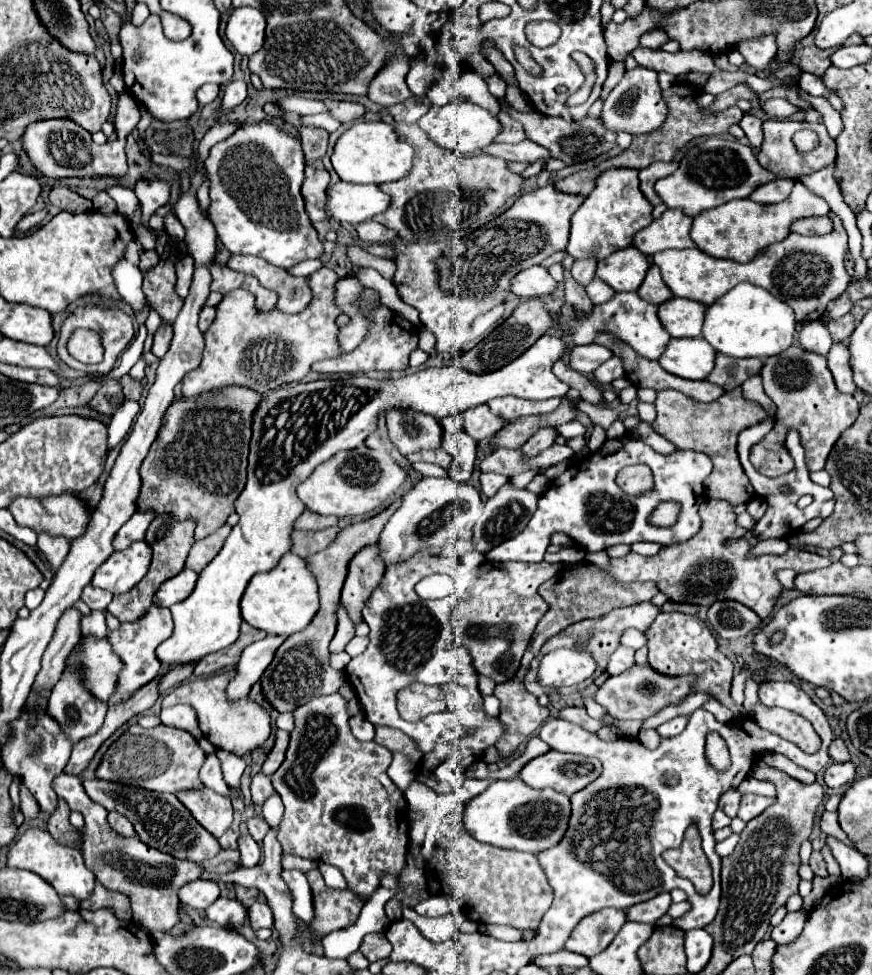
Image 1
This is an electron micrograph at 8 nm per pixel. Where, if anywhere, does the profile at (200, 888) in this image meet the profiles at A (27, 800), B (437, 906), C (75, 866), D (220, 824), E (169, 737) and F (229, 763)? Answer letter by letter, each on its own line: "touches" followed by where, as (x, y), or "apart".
A: apart
B: apart
C: apart
D: apart
E: apart
F: apart

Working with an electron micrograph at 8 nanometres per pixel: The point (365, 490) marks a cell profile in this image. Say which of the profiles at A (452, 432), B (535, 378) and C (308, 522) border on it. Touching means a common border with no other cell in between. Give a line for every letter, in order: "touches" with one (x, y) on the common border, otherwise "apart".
A: apart
B: touches (317, 467)
C: touches (323, 514)

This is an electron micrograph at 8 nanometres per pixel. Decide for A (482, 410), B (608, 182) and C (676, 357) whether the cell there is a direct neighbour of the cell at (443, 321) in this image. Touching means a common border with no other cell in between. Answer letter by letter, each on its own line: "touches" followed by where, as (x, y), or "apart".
A: apart
B: touches (570, 220)
C: apart

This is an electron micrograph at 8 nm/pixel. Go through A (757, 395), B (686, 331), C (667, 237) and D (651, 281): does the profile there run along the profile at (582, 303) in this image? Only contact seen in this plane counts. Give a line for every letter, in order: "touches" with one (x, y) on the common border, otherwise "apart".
A: apart
B: apart
C: apart
D: apart

